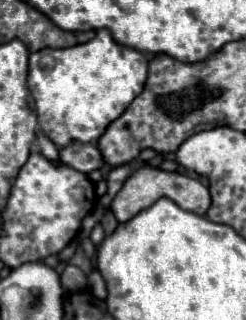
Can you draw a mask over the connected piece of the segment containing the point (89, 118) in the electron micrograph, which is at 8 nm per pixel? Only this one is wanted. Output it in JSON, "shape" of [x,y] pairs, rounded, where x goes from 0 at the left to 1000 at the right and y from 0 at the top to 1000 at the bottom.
{"shape":[[[435,91],[394,97],[394,109],[305,147],[264,153],[167,153],[126,166],[118,178],[118,278],[150,322],[150,372],[167,416],[191,422],[199,441],[248,472],[264,466],[289,434],[321,447],[378,447],[427,416],[427,403],[524,334],[524,322],[581,284],[598,253],[598,178],[533,147],[492,147],[459,128]]]}

